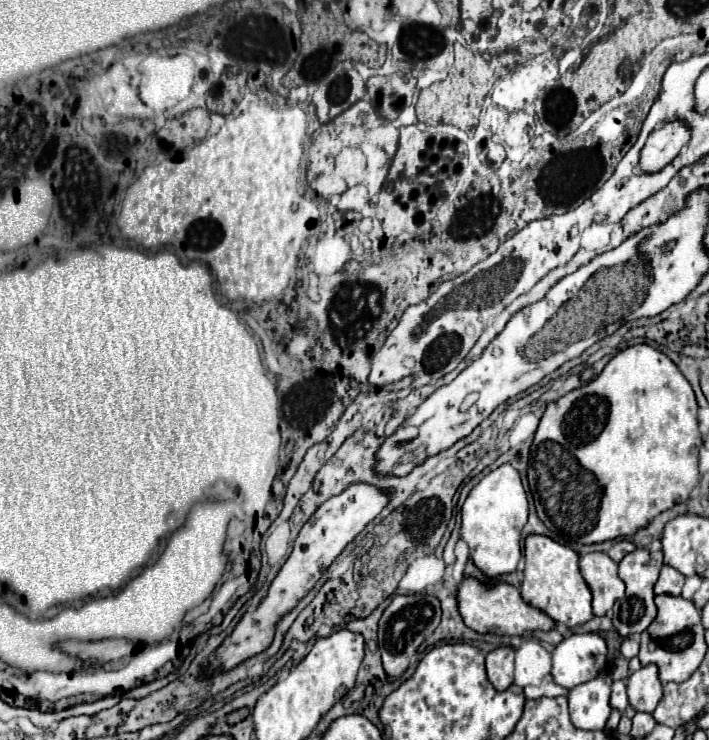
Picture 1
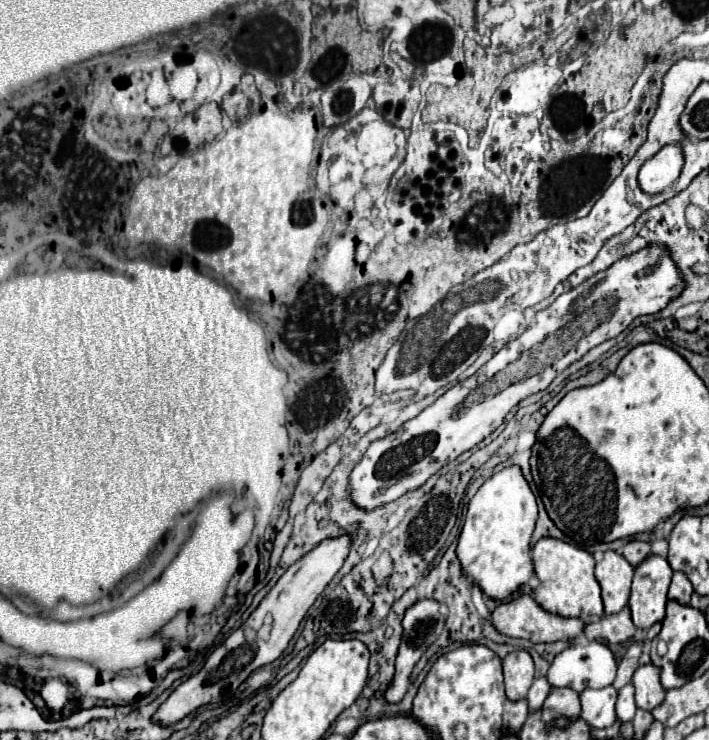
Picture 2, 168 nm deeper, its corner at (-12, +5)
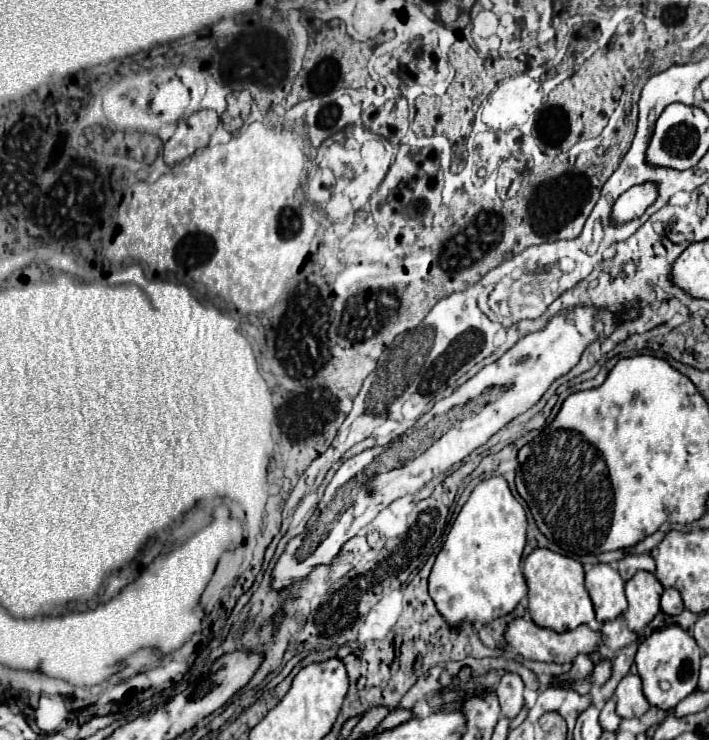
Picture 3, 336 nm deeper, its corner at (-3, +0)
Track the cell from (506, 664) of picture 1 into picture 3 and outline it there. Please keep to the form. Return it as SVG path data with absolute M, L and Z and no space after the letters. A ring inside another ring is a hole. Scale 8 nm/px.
M507 674L507 678L503 678L503 682L499 684L497 690L497 698L501 704L501 712L511 720L515 718L521 708L523 708L523 680L519 674Z

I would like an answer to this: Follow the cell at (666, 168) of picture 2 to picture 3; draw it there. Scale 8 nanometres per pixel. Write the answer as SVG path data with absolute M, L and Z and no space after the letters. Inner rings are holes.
M633 186L623 192L611 210L611 224L621 226L633 218L639 218L655 202L655 186Z

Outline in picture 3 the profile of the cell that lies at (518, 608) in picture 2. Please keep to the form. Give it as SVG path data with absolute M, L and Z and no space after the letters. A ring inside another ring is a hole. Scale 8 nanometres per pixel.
M515 618L507 626L507 642L513 650L517 650L527 660L539 660L539 662L555 662L555 664L567 664L573 662L579 654L593 654L601 646L601 632L591 630L587 624L579 626L571 632L551 632L545 628L539 628L527 618Z

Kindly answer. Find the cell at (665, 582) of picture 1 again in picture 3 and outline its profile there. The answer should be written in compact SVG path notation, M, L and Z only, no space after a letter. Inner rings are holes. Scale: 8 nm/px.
M667 588L661 596L661 610L667 616L679 616L683 612L683 600L675 588Z

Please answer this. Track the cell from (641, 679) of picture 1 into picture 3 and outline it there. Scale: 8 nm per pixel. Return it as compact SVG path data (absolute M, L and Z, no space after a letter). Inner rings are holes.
M625 676L617 690L615 690L615 702L617 702L617 714L621 718L639 718L649 710L649 702L643 696L643 686L639 676Z

